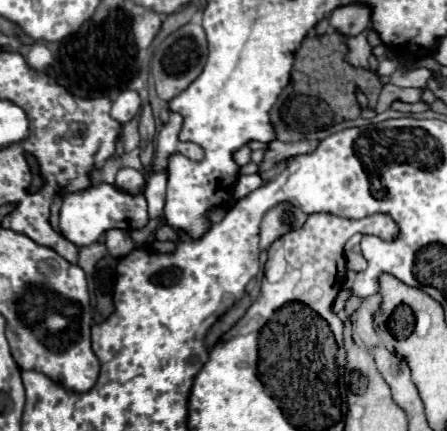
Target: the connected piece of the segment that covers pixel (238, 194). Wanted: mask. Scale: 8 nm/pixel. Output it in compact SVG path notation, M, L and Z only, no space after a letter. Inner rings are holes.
M239 174L237 182L235 182L235 188L233 188L233 196L235 196L235 198L245 198L249 192L257 190L261 184L263 184L263 180L261 180L259 174Z

